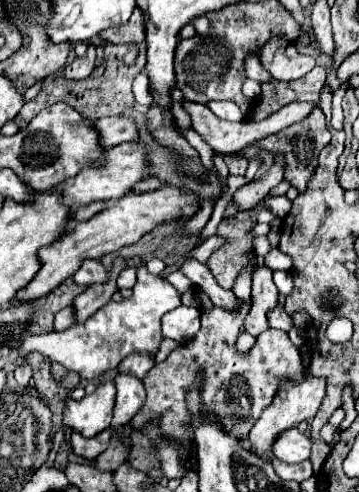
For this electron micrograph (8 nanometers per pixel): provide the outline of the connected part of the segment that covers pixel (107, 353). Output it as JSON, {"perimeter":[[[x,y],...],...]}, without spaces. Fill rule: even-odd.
{"perimeter":[[[142,263],[137,268],[137,281],[132,297],[120,303],[108,301],[92,315],[92,319],[88,319],[82,325],[70,327],[62,333],[52,331],[46,335],[24,335],[20,351],[22,355],[28,351],[40,351],[44,357],[50,357],[66,369],[76,371],[84,381],[92,381],[104,375],[106,371],[116,369],[120,361],[130,353],[156,355],[162,343],[160,319],[164,313],[176,309],[178,305],[180,293],[166,279],[150,275]]]}

